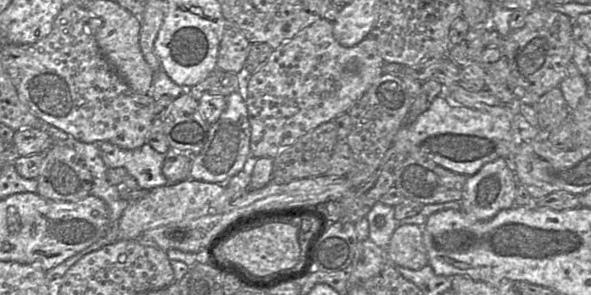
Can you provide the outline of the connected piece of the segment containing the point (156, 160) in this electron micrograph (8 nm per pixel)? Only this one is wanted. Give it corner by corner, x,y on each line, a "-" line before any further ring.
104,141
99,143
99,150
108,169
125,168
143,189
151,190
170,183
162,173
165,154
157,152
148,143
125,150

